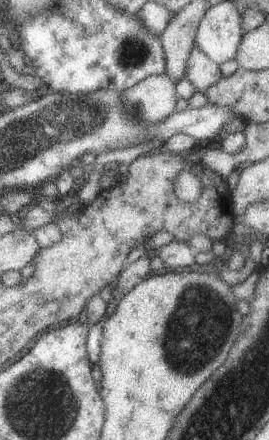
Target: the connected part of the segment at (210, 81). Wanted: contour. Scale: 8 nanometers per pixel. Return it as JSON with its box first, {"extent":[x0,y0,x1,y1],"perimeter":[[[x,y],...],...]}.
{"extent":[187,43,224,93],"perimeter":[[[198,43],[188,61],[187,76],[203,93],[224,78],[219,64]]]}

